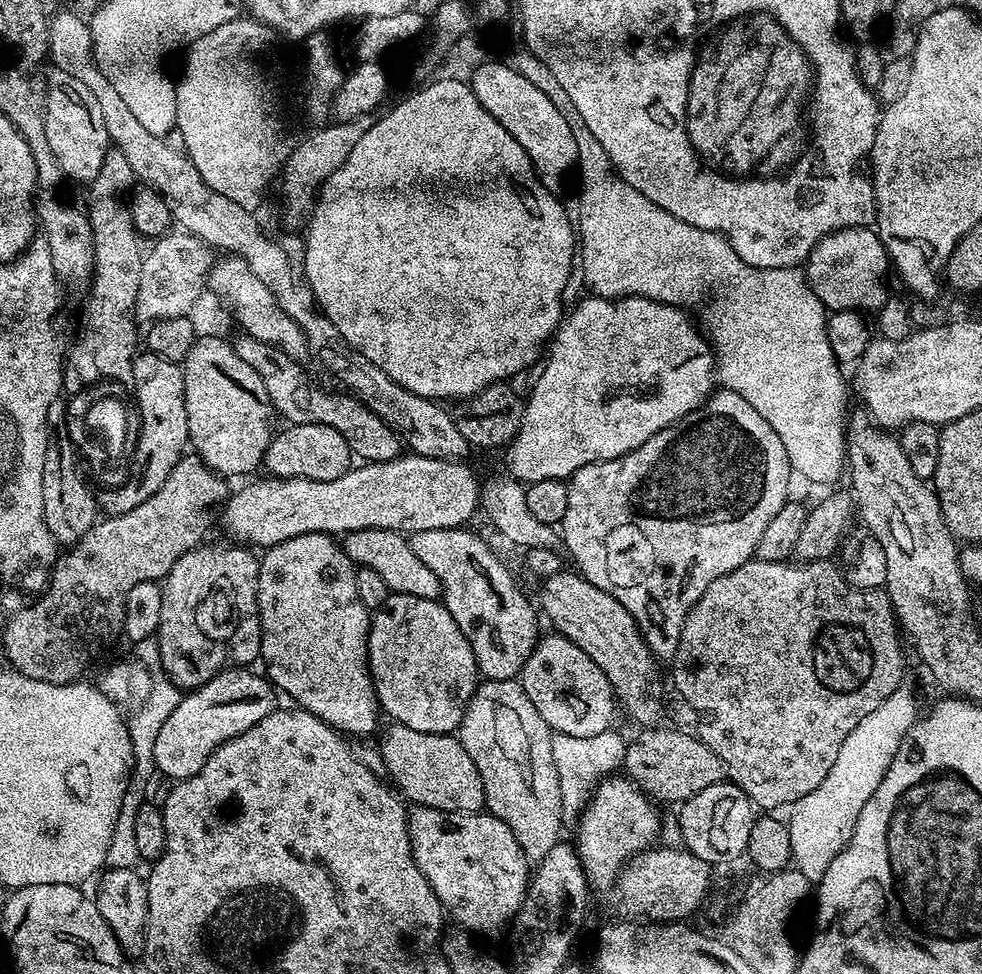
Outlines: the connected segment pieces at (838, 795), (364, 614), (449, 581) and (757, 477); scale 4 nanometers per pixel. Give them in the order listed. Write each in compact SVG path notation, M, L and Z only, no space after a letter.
M901 686L882 702L882 706L878 706L878 710L874 710L874 714L866 714L866 718L850 730L846 742L842 742L842 750L838 750L838 762L834 762L830 774L826 774L826 782L822 782L818 790L810 790L810 794L791 809L791 859L797 872L806 874L806 878L813 882L819 882L826 874L832 859L855 834L862 806L866 806L874 790L878 790L900 743L917 719L916 700L907 686Z
M310 532L305 536L295 536L286 542L275 544L273 548L267 549L259 557L260 578L256 585L258 586L258 606L260 607L260 660L268 667L266 669L268 679L283 695L285 692L286 695L293 696L296 699L293 701L299 707L305 708L319 720L324 720L331 728L335 728L341 734L347 734L349 737L368 736L372 731L374 731L373 733L377 731L376 723L382 720L380 701L376 697L376 685L372 683L372 674L368 666L367 634L370 627L370 612L364 607L356 589L356 568L344 552L343 547L337 541L335 544L332 540L335 539L323 532Z
M466 528L419 529L411 535L409 544L414 554L440 580L442 602L470 642L479 675L489 680L511 680L523 669L525 660L536 651L541 635L540 624L536 621L537 609L534 604L532 609L531 602L520 593L515 578L495 552L480 537L468 531Z
M716 390L708 397L699 416L700 420L693 419L691 421L693 424L673 444L668 444L669 433L667 431L659 432L654 434L654 438L645 440L641 448L627 452L618 460L604 460L601 464L587 464L579 468L567 481L566 514L558 525L559 531L562 533L562 544L564 540L573 562L577 564L575 567L578 569L579 575L589 580L594 586L598 586L598 590L610 594L632 615L641 634L644 635L646 646L660 662L671 662L676 656L684 620L690 614L692 607L700 601L702 594L706 594L708 587L718 578L722 578L722 574L730 574L730 570L748 563L755 557L758 542L762 538L762 534L766 534L766 526L770 526L774 514L778 514L778 510L782 510L782 506L789 503L790 500L790 496L788 496L790 469L786 446L782 446L782 438L778 438L778 434L774 434L767 415L760 408L750 406L750 402L746 402L746 398L742 398L742 394Z

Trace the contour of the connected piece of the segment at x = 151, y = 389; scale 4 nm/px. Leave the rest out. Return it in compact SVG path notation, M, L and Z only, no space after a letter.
M147 350L141 351L132 364L133 389L136 404L140 407L138 435L130 456L130 471L124 483L116 488L116 500L108 504L108 516L121 516L134 510L134 506L142 506L142 502L146 502L146 498L150 498L163 486L166 478L170 478L174 466L181 456L185 455L190 444L184 401L183 367Z

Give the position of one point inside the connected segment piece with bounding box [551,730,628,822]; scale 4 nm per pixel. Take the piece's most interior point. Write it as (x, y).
(581, 763)

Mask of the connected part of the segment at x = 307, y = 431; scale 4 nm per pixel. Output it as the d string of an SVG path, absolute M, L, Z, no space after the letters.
M288 424L273 435L264 455L263 471L278 480L317 480L334 482L353 467L354 457L346 438L325 424Z

